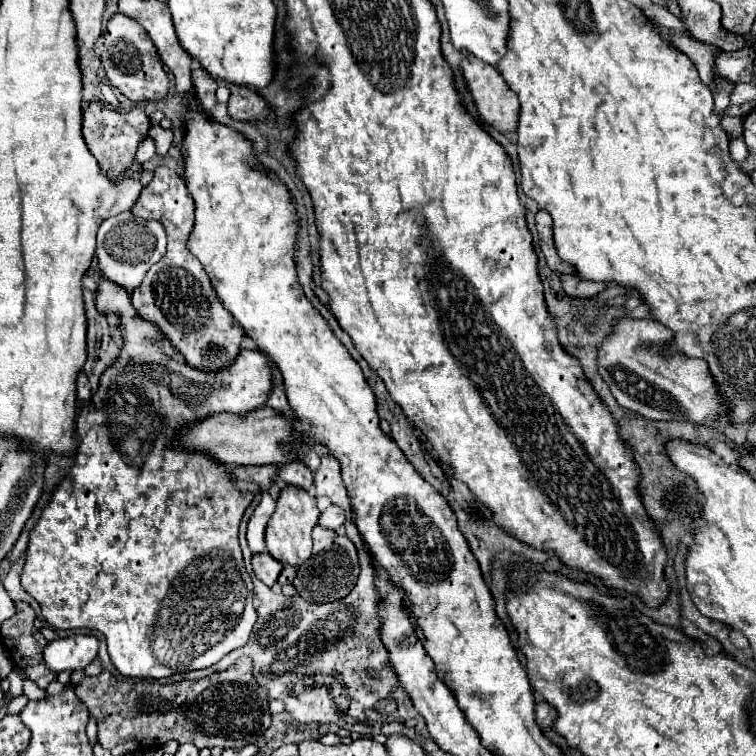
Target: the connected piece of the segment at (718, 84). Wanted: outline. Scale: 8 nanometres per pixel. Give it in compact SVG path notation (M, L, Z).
M714 74L714 80L710 84L710 92L714 96L716 112L722 112L722 110L726 110L730 106L730 94L732 94L732 90L734 90L734 82L730 82L724 76Z

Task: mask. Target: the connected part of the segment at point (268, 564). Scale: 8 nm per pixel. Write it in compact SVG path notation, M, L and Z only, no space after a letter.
M266 552L252 556L252 568L256 578L262 580L266 586L274 586L282 572L282 566L278 566L278 562L274 562L274 558L270 558L270 554Z

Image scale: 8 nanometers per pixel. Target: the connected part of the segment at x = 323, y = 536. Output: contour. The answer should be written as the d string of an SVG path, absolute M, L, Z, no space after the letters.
M314 526L312 538L314 538L312 556L302 566L298 566L298 574L292 584L298 590L298 594L308 602L326 604L326 602L340 600L346 594L350 594L350 590L356 586L356 578L360 574L356 546L352 544L352 540L346 534L338 534L338 532L322 528L322 526Z

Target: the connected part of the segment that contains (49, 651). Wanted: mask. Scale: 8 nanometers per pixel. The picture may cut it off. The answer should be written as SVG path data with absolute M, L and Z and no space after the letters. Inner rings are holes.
M78 634L78 640L74 638L60 638L46 644L44 650L44 662L50 670L62 672L62 670L82 670L86 668L98 654L98 640L88 634Z

